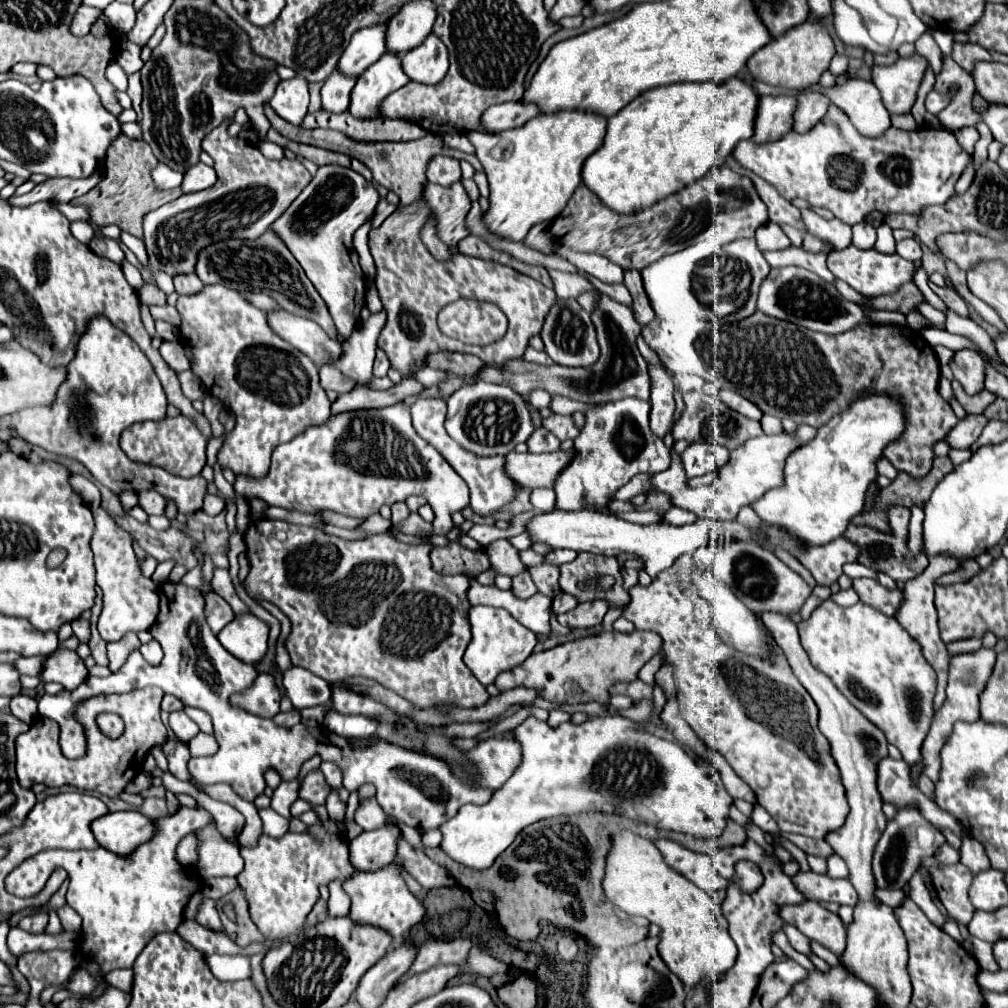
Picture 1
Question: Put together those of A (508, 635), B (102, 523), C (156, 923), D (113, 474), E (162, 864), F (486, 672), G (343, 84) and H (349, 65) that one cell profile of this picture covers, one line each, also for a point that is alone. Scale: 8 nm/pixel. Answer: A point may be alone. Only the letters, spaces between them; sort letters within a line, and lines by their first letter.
A F
B
C E
D
G
H

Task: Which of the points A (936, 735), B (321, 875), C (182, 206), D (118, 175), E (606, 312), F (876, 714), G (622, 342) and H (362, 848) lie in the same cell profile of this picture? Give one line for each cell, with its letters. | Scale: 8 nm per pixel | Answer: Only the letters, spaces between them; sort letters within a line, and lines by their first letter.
A
B
C
D
E G
F
H

